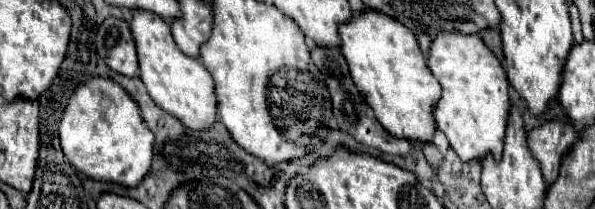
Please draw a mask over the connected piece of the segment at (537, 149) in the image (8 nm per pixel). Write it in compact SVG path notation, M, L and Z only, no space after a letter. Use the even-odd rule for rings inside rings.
M547 120L533 128L527 136L531 154L541 162L543 178L553 182L559 176L559 160L567 148L575 142L575 128L565 120Z

